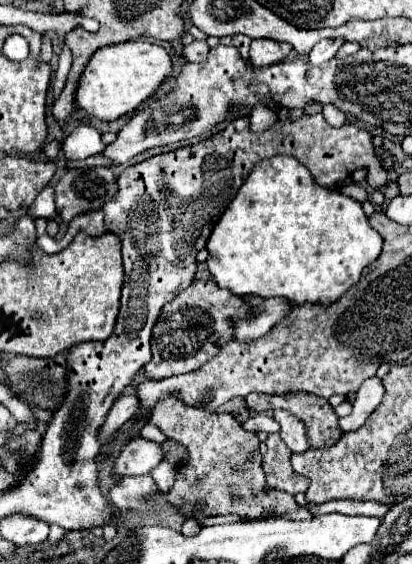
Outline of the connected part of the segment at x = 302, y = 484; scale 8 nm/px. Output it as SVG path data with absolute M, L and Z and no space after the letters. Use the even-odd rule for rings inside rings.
M277 433L268 434L266 440L267 452L263 455L262 467L266 471L268 485L276 491L286 491L286 493L306 492L310 482L308 478L294 473L291 465L292 453L288 445L282 441Z

